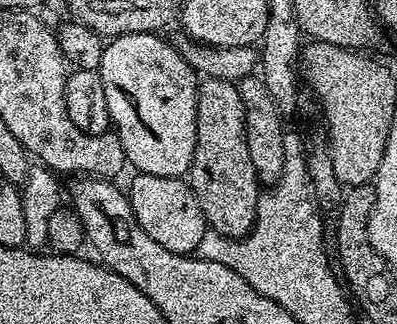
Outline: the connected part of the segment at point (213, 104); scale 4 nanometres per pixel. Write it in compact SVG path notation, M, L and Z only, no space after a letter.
M204 78L197 87L197 138L195 139L195 155L191 159L191 167L187 180L193 189L195 199L199 199L199 207L205 216L206 226L212 232L224 237L246 237L257 222L257 199L259 182L257 172L251 163L251 151L247 151L247 131L243 119L243 99L239 99L236 84L223 79Z

